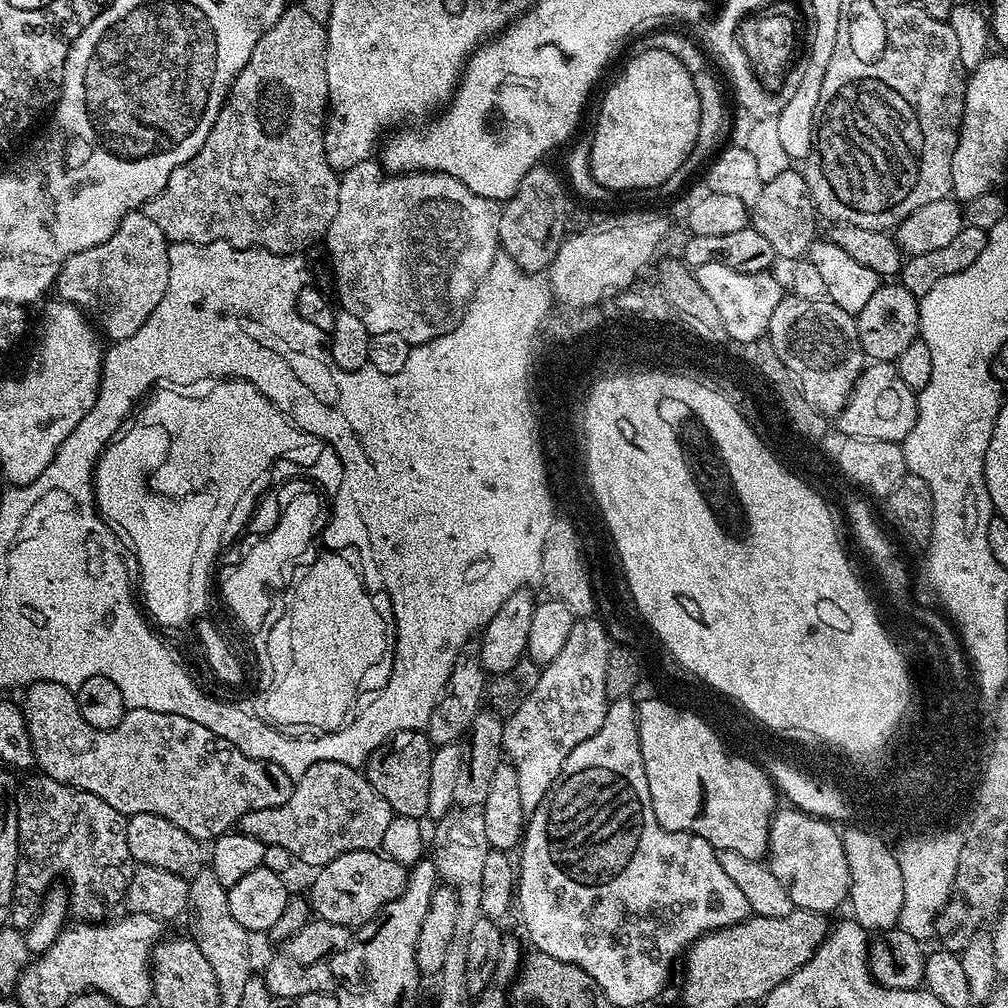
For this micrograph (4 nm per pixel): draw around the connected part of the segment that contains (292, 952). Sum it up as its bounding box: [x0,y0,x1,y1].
[263,918,350,1002]

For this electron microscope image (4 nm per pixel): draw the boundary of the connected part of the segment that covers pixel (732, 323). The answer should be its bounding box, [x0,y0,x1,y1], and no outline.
[700,262,786,340]

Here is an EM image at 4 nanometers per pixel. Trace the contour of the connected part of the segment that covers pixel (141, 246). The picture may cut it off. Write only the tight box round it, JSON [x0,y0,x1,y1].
[54,211,170,341]

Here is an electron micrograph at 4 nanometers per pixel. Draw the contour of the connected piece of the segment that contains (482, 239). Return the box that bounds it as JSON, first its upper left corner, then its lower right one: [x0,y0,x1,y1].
[326,159,500,346]

